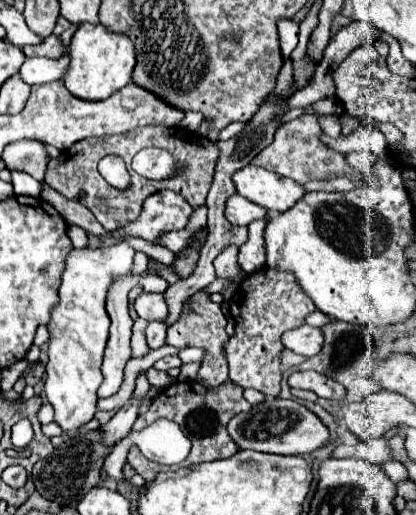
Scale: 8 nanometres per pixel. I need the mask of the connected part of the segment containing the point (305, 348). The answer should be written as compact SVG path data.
M303 324L299 328L287 330L283 334L283 344L285 344L285 348L289 348L301 356L313 356L323 346L323 332L321 332L321 328Z

